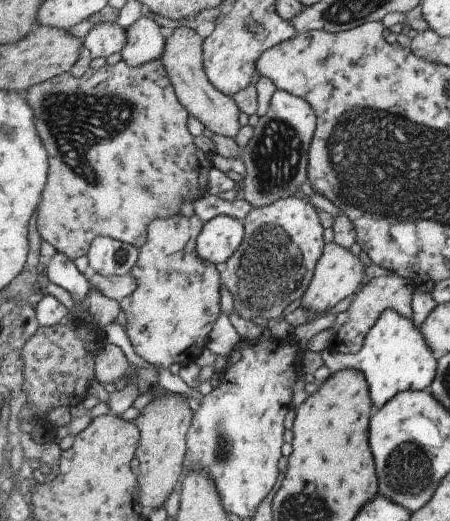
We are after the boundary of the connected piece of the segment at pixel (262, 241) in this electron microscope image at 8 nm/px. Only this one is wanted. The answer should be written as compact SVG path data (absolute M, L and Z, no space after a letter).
M290 195L278 198L272 206L254 208L246 217L245 241L235 256L226 262L222 273L222 281L226 283L226 288L233 297L233 311L240 318L249 321L276 319L292 301L304 296L324 248L321 223L318 223L319 218L314 209L306 203L304 196Z

